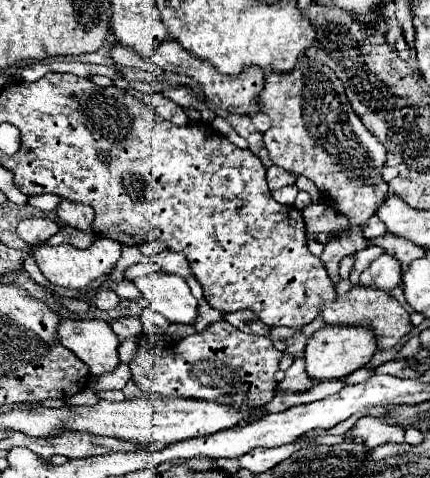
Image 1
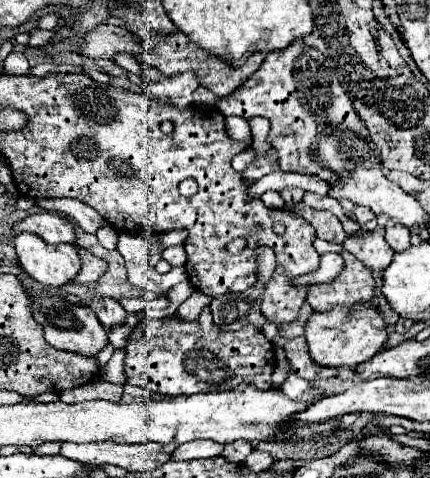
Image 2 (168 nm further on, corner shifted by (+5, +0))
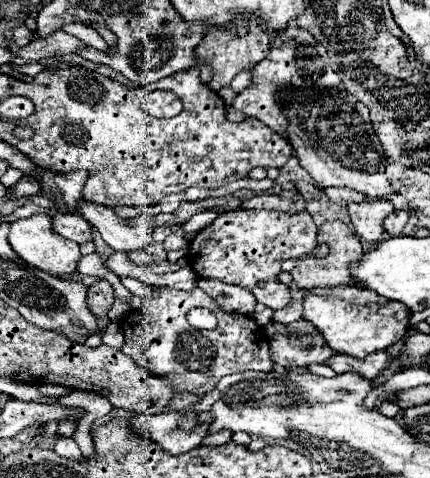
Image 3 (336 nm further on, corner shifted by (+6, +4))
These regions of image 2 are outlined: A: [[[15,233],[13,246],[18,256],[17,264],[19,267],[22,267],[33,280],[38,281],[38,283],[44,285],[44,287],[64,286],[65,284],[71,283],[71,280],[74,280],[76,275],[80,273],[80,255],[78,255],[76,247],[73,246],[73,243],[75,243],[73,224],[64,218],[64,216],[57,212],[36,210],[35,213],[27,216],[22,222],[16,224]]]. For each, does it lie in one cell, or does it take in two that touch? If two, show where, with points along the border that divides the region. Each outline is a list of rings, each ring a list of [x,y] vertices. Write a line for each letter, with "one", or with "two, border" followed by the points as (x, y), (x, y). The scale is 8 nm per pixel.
A: two, border (16, 234), (19, 231), (30, 231), (39, 235), (48, 243), (65, 242), (72, 244)

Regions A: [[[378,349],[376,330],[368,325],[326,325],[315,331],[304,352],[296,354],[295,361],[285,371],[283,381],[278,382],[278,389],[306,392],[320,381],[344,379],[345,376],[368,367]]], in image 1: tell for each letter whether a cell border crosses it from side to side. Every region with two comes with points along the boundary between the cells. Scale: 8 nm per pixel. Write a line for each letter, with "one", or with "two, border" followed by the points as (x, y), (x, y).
A: two, border (304, 352), (303, 358), (307, 373), (319, 381)

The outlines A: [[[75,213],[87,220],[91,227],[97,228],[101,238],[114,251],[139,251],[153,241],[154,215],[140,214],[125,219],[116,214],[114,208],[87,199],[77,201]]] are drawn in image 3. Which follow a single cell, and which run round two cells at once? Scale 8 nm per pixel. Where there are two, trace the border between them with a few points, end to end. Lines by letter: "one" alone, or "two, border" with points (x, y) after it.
A: one

